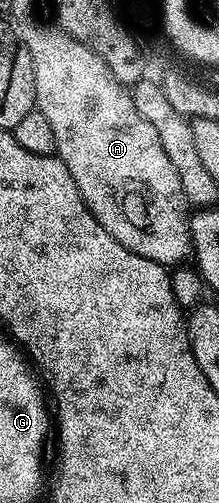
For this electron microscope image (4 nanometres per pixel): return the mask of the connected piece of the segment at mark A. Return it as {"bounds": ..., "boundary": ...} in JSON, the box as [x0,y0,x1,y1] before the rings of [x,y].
{"bounds":[18,21,192,267],"boundary":[[[28,21],[24,26],[19,26],[18,32],[24,38],[24,42],[32,56],[32,66],[35,73],[36,109],[42,115],[46,115],[46,120],[50,122],[50,127],[54,130],[55,156],[59,157],[62,163],[66,163],[66,167],[70,171],[70,175],[74,179],[86,207],[94,215],[94,219],[98,219],[98,223],[102,227],[106,227],[106,231],[110,231],[110,235],[114,235],[114,239],[118,239],[118,243],[122,243],[122,247],[126,247],[130,251],[134,251],[138,255],[142,255],[146,259],[165,267],[183,266],[187,262],[184,260],[189,260],[192,252],[190,206],[184,199],[182,182],[178,179],[178,171],[174,171],[174,163],[170,163],[170,158],[167,157],[166,150],[164,150],[162,142],[158,139],[158,131],[154,131],[154,127],[150,127],[150,123],[146,123],[146,119],[142,119],[142,115],[138,115],[138,107],[134,107],[134,99],[129,86],[122,84],[112,74],[108,64],[90,46],[84,45],[55,24],[43,25],[40,21]]]}

